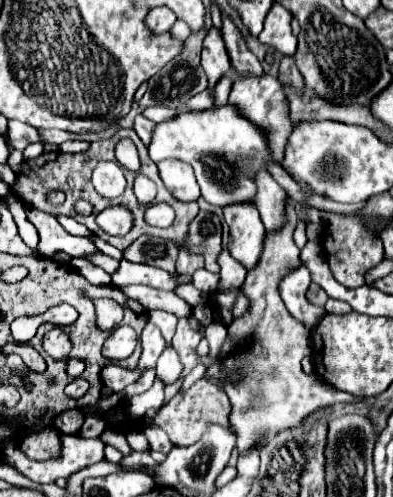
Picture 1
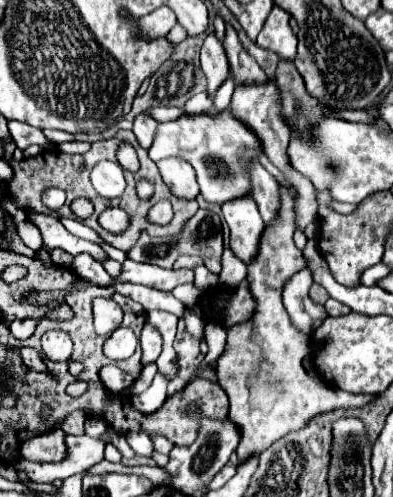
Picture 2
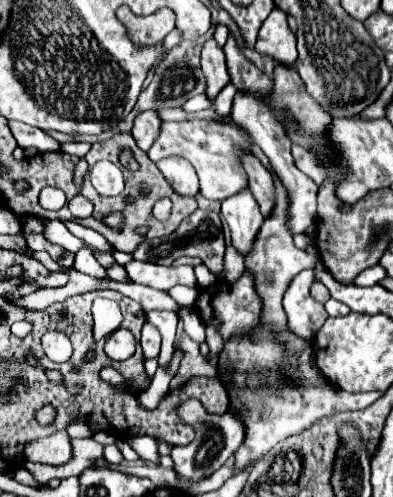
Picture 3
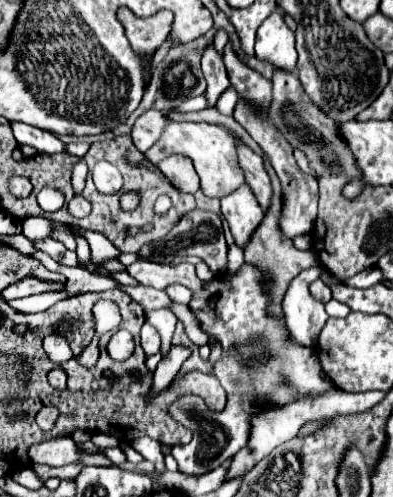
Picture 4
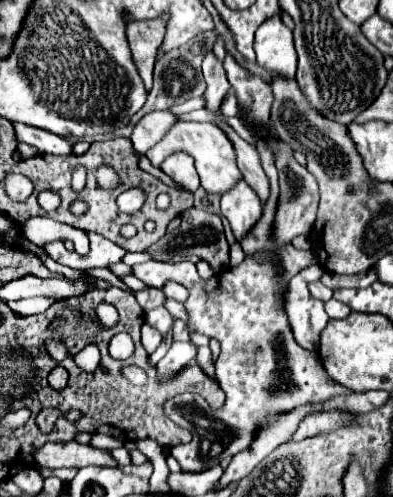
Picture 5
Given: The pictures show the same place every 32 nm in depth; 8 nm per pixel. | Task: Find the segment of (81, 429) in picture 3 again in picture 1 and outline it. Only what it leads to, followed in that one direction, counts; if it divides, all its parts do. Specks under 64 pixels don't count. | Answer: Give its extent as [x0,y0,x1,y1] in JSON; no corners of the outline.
[52,408,84,434]

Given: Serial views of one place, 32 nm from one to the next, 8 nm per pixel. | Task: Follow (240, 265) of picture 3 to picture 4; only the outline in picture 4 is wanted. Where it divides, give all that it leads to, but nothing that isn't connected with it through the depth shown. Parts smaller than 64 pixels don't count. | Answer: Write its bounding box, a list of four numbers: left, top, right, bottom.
[226,244,244,274]

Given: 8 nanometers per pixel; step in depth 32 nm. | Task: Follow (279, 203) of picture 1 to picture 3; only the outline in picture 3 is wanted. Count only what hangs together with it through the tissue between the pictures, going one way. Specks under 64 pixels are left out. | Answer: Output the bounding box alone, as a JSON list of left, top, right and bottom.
[244,156,276,218]

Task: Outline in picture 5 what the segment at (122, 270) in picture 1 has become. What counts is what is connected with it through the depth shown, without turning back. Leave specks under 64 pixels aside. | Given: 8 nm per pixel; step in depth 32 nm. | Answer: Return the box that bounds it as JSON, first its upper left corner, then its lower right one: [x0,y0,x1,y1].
[132,254,352,472]

